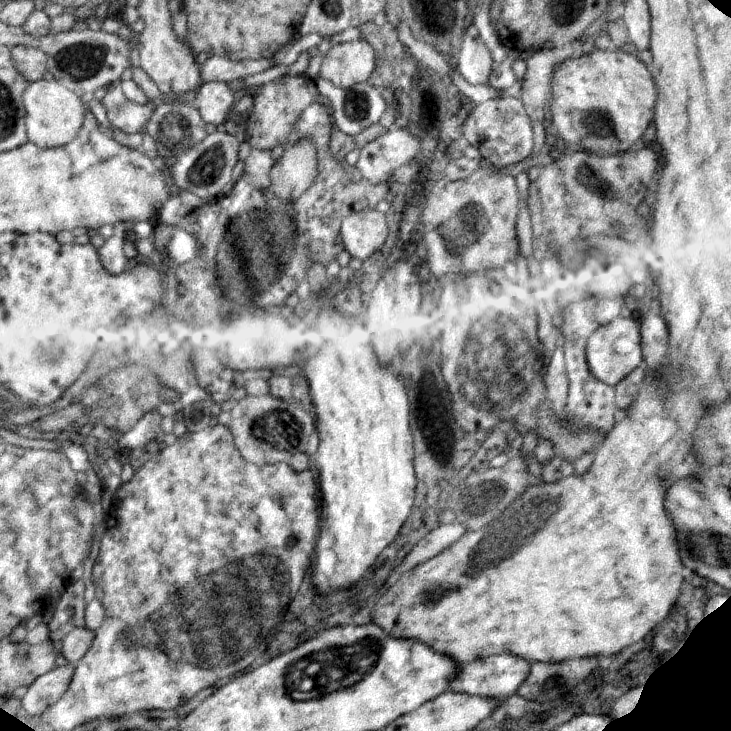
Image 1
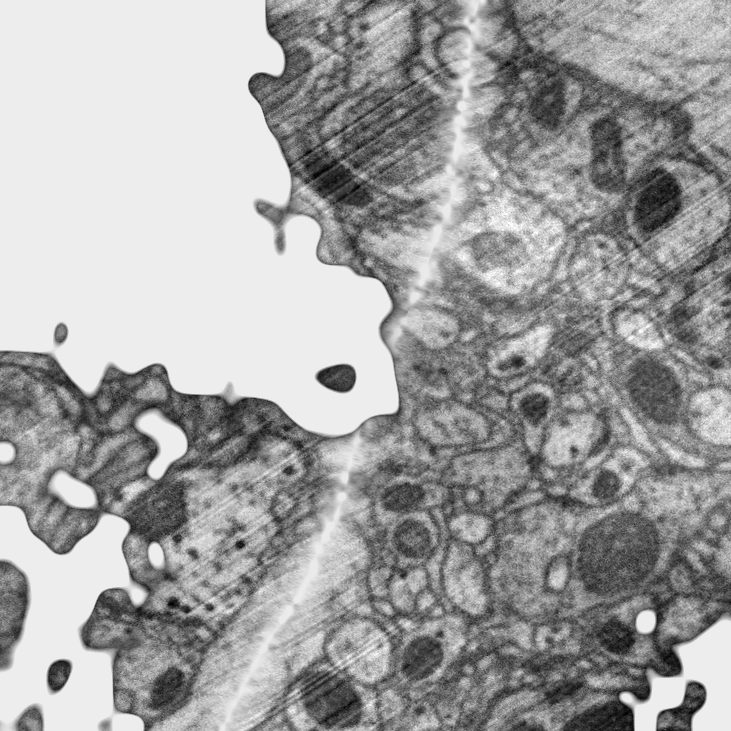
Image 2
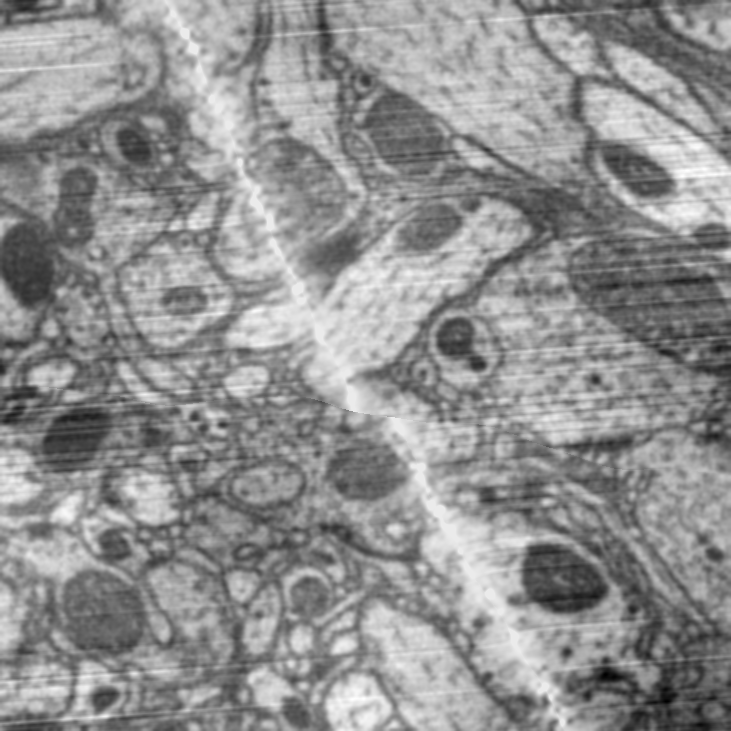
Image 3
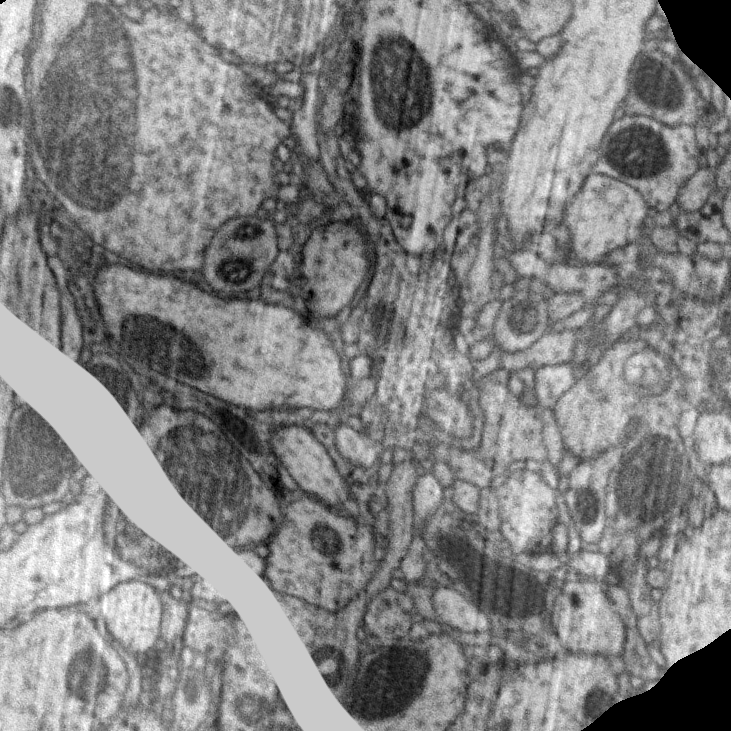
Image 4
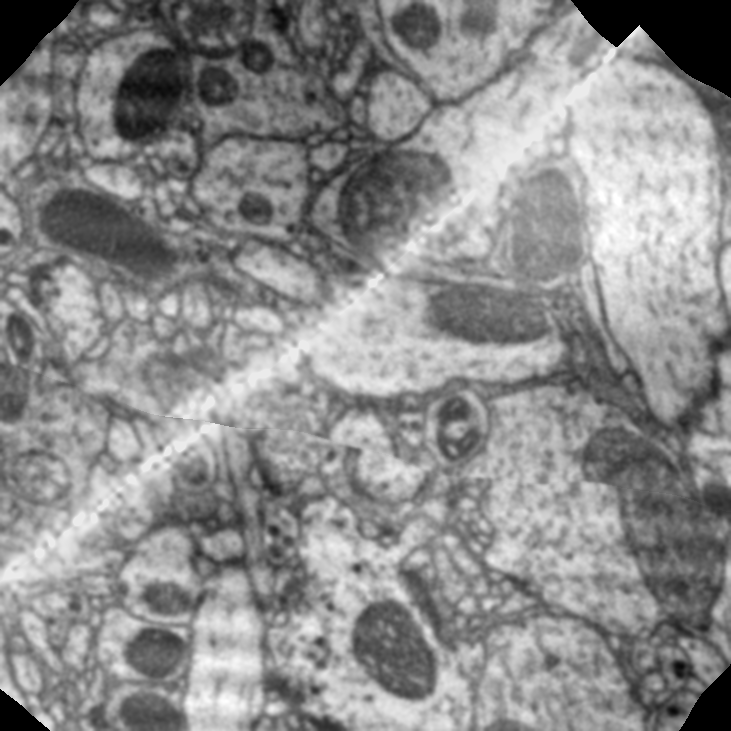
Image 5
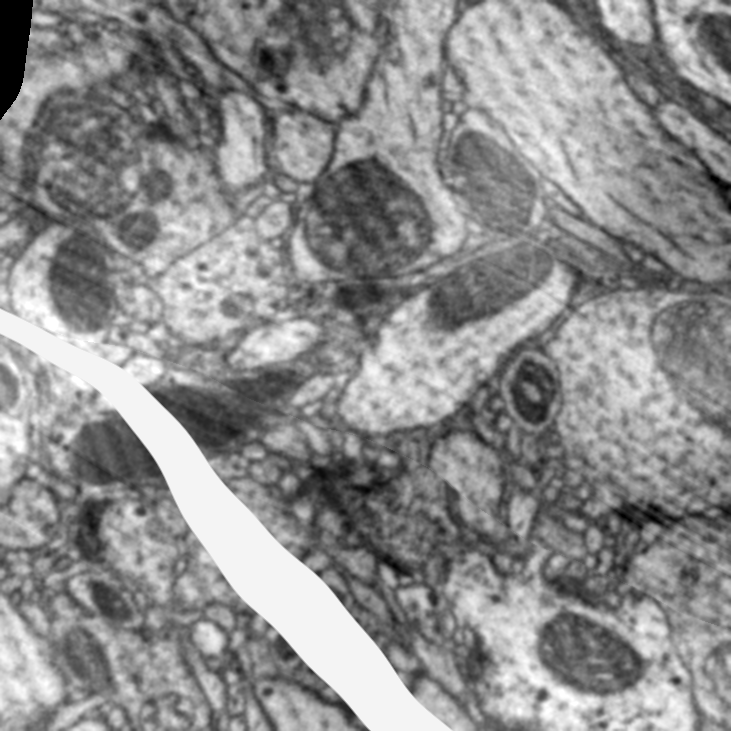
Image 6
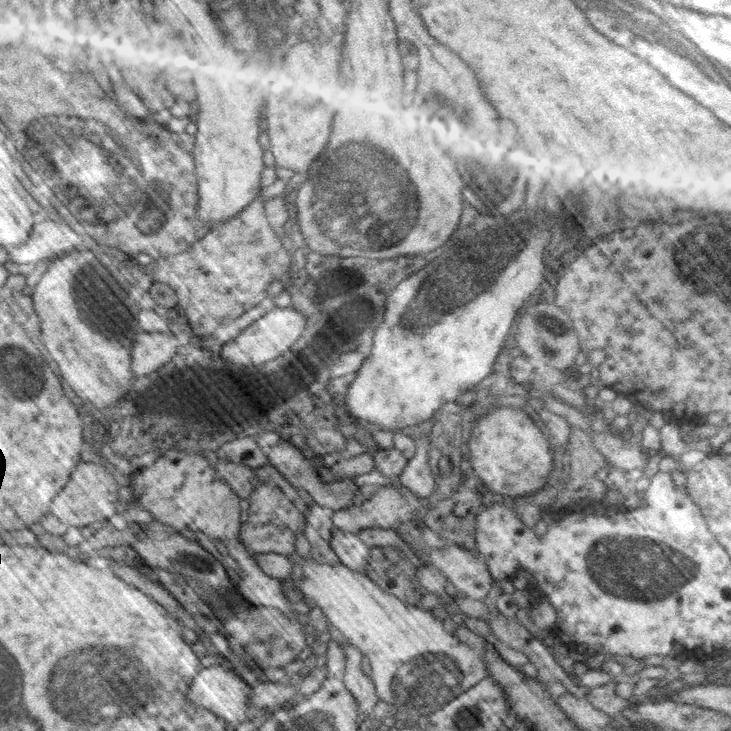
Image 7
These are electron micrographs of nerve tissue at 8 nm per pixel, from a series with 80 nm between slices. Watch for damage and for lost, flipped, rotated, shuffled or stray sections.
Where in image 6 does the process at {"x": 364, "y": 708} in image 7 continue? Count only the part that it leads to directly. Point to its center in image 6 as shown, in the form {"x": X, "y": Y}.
{"x": 258, "y": 730}

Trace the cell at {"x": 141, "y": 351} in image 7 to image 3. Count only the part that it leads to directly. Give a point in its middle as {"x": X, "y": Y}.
{"x": 57, "y": 374}

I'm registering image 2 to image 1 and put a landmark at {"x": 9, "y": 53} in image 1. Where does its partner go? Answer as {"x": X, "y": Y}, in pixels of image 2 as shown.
{"x": 387, "y": 723}

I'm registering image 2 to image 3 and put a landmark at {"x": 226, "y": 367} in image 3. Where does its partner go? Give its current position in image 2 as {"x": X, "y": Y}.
{"x": 455, "y": 314}

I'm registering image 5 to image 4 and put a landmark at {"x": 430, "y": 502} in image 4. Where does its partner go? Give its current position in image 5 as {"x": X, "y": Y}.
{"x": 165, "y": 285}

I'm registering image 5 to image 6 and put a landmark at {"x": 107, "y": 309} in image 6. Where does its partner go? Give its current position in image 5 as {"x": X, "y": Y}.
{"x": 152, "y": 135}

